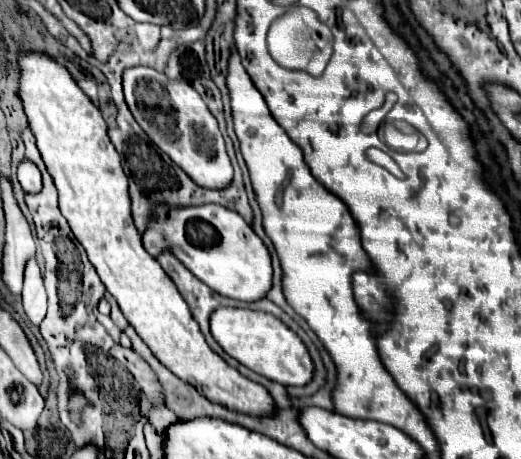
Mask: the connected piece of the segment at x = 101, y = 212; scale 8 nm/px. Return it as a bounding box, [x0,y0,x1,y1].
[17,46,275,418]

